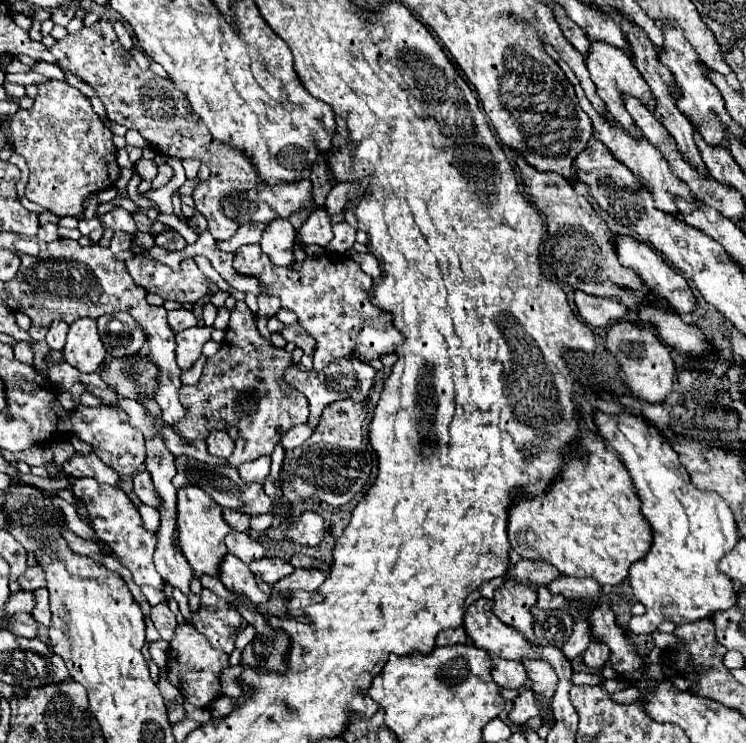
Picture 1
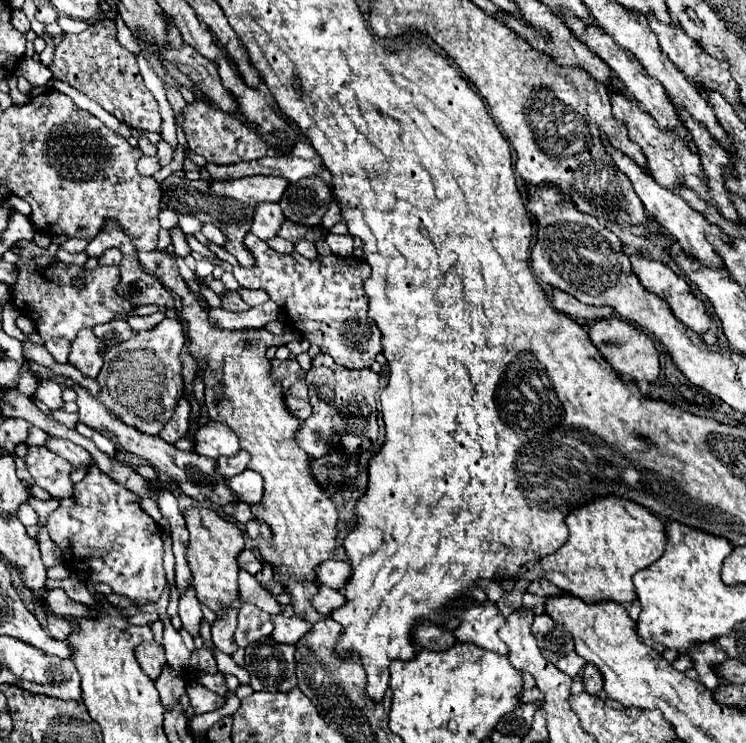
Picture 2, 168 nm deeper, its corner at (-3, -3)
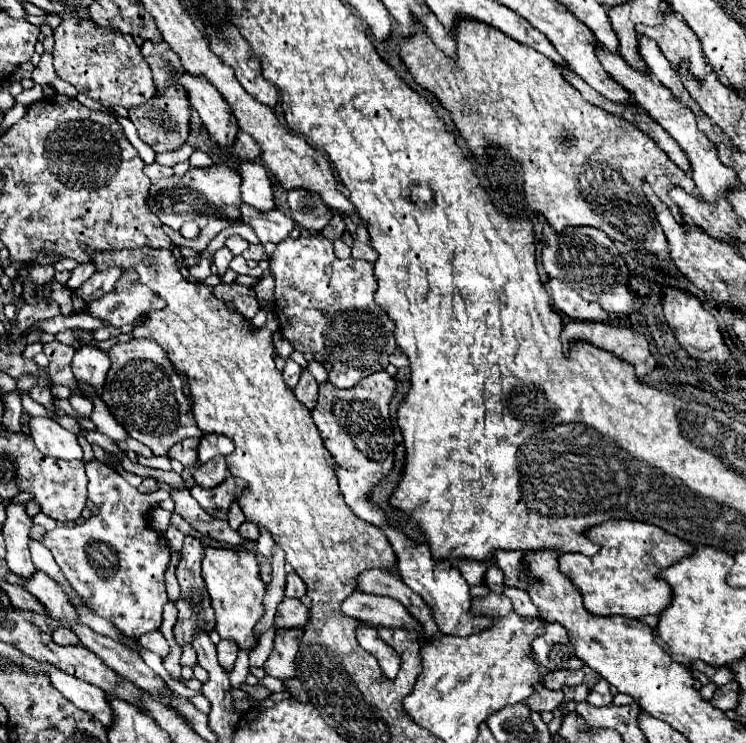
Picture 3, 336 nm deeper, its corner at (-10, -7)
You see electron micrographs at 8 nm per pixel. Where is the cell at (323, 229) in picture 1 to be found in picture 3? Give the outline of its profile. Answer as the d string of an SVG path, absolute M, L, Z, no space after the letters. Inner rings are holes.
M244 204L242 216L244 216L244 222L256 230L256 234L262 242L270 240L270 242L278 244L278 242L286 240L294 228L294 220L280 210L272 210L272 212L264 214L264 212L252 210L248 204Z

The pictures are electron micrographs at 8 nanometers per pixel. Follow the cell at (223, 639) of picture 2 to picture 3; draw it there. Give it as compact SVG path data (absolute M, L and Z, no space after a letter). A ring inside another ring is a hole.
M220 640L216 648L218 648L218 658L220 658L222 668L232 672L234 662L236 662L236 654L238 654L238 644L232 640Z

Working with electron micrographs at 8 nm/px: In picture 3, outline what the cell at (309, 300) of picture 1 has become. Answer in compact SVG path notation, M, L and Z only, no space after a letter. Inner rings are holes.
M288 238L270 256L270 272L276 280L276 316L282 334L302 354L320 352L332 366L328 380L336 388L352 388L364 376L388 366L388 356L396 350L394 324L374 304L376 276L370 262L336 258L326 238Z

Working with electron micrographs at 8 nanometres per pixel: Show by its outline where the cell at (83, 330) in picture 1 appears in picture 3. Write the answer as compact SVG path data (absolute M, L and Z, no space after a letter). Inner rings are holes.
M82 346L76 350L72 360L72 372L76 380L84 380L94 388L102 388L106 380L106 372L110 368L108 354L98 346Z

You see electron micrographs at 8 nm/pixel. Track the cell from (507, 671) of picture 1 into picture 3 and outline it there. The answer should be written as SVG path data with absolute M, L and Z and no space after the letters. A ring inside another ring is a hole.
M538 682L538 684L534 684L534 694L524 704L528 704L536 712L544 712L544 710L552 712L554 708L558 708L558 704L562 704L562 700L564 700L564 696L560 690L558 692L548 690L544 686L544 682Z

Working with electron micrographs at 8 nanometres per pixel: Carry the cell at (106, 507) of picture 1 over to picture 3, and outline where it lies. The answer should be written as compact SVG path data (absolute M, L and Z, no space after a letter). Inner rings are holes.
M98 460L86 464L86 474L102 474L90 478L90 488L100 488L92 492L92 498L94 494L108 494L98 504L100 514L84 520L80 526L58 526L46 532L42 544L54 554L64 576L94 614L110 620L126 636L140 638L160 628L162 608L168 602L164 574L170 562L170 548L166 538L148 522L150 510L162 498L168 498L168 492L140 492Z

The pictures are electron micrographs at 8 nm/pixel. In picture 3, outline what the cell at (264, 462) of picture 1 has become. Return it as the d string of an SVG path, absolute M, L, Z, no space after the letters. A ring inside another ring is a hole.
M230 476L228 480L224 480L224 484L218 484L216 488L194 486L190 492L210 516L226 520L230 504L234 504L246 488L248 488L248 484L244 480Z

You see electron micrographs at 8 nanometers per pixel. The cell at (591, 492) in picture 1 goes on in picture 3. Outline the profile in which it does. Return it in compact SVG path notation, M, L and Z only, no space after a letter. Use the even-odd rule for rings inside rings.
M608 520L588 528L586 538L600 544L600 552L594 556L562 554L558 558L560 572L580 590L584 606L596 616L628 616L642 618L646 614L660 614L670 600L670 588L662 580L656 580L658 568L668 568L682 556L692 552L692 546L684 540L656 528L652 524L636 520Z

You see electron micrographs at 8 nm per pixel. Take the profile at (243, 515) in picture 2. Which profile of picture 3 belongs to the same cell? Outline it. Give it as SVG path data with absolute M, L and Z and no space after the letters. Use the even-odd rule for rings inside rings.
M232 504L230 512L228 512L228 524L230 524L234 530L238 530L238 526L240 526L244 520L246 520L246 516L244 516L242 508L240 508L238 504Z

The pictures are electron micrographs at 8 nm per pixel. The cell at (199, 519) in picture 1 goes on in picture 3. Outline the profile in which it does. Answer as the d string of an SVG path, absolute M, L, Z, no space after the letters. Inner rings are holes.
M206 546L206 556L202 560L202 578L212 598L212 608L216 612L216 630L220 638L236 640L240 648L252 650L256 646L254 626L264 612L264 582L260 580L258 556L250 550Z

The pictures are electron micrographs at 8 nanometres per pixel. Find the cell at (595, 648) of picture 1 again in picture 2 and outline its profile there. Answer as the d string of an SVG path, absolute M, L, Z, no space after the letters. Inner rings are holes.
M585 664L583 670L583 684L585 684L585 692L597 696L603 690L603 682L601 682L601 672L593 666L593 664Z

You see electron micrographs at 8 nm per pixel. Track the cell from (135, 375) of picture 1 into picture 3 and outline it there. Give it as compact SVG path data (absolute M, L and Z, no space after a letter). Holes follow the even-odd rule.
M150 338L118 342L108 352L112 366L100 398L108 404L112 416L128 430L132 438L146 444L156 456L166 456L168 450L190 436L200 438L192 416L192 400L184 392L186 378L176 372L168 354Z

